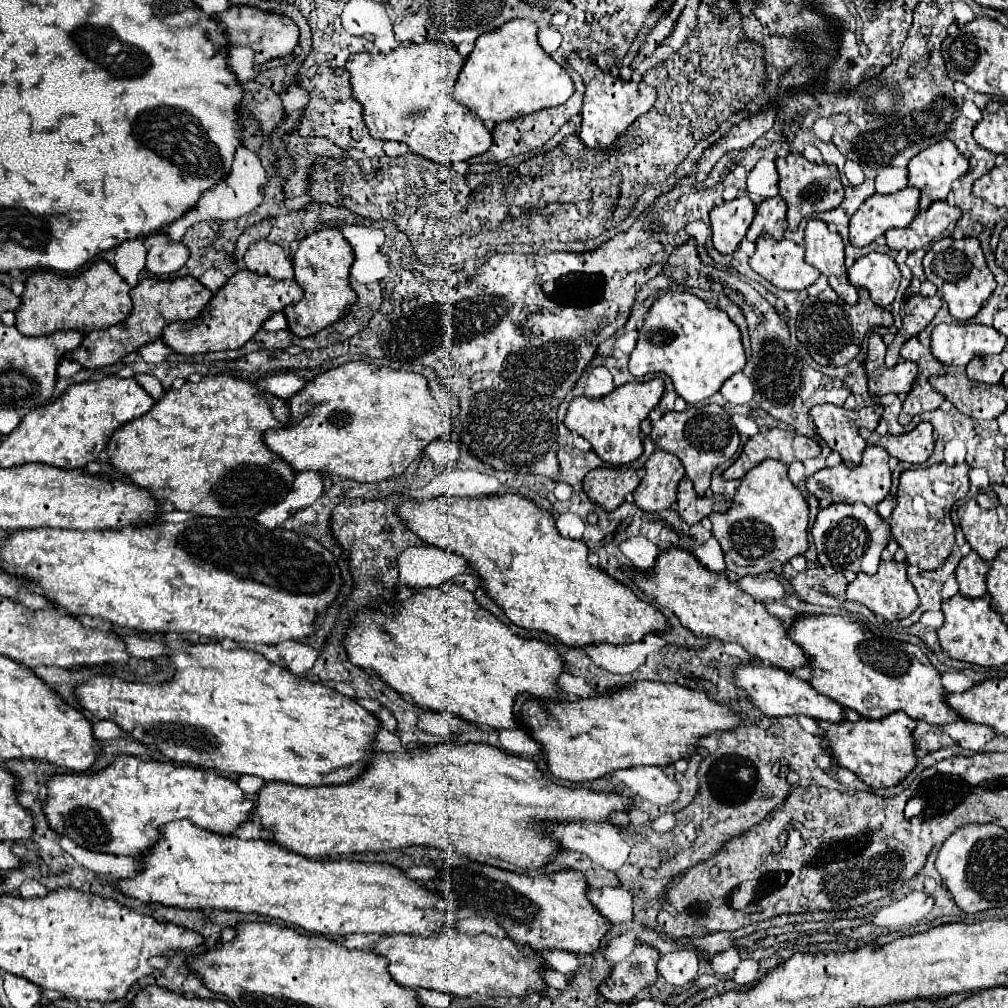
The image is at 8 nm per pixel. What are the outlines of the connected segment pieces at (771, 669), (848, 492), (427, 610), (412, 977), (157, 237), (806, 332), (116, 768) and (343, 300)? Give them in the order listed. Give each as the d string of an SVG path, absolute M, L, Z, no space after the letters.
M761 662L739 664L735 668L735 684L747 692L751 702L765 716L771 716L771 718L803 714L803 716L811 716L815 720L825 720L825 722L843 722L845 720L845 712L835 700L819 694L809 682L795 678L793 674L779 670L775 666L763 666Z
M867 446L863 452L863 460L857 468L845 468L845 464L823 468L813 476L809 476L805 486L809 494L813 494L817 500L829 500L829 502L841 502L841 504L863 502L865 506L873 508L889 494L889 488L891 488L891 470L887 462L889 462L889 454L885 448Z
M445 582L437 588L413 590L413 596L407 602L395 600L391 608L393 616L385 616L381 610L359 612L353 630L349 630L343 644L355 666L375 670L383 682L387 682L393 690L411 696L417 706L433 712L449 712L455 718L485 724L493 730L515 730L519 724L513 718L513 702L519 694L527 692L537 700L553 702L565 698L565 692L557 684L559 676L565 672L565 662L555 646L511 634L501 620L485 608L481 610L473 594L465 588Z
M445 930L431 938L391 934L377 940L375 952L389 960L391 978L409 988L429 988L453 996L517 996L525 998L529 990L545 994L547 984L541 978L545 968L543 958L539 958L531 948L515 944L511 938L493 938L489 934L463 934L459 930Z
M153 234L143 240L147 248L147 264L145 268L155 276L167 276L177 272L189 258L189 250L177 242L171 244L165 234Z
M825 288L819 296L809 296L803 300L803 306L797 314L797 338L803 348L807 348L811 358L821 366L849 364L859 354L867 330L877 326L893 326L893 316L885 308L875 306L865 288L861 288L859 302L855 306L843 302L843 298L839 298L833 288Z
M119 756L111 766L95 774L59 774L51 776L47 782L49 796L47 806L43 808L49 826L61 834L77 842L77 846L85 846L93 852L109 852L123 856L143 856L155 842L161 838L159 828L167 822L189 818L199 828L217 832L217 834L233 834L241 824L251 820L255 804L247 800L247 794L237 786L235 780L217 776L213 770L199 770L193 766L175 766L171 762L155 762L155 760L137 760L135 756Z
M323 228L299 242L299 248L293 252L295 280L303 288L305 296L301 302L289 304L285 308L285 316L289 320L289 330L307 338L327 328L329 324L341 320L345 312L355 304L355 290L349 286L349 268L353 264L353 248L343 238L339 228Z

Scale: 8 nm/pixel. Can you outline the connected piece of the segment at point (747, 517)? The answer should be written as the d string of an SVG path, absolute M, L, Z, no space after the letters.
M765 460L751 468L733 496L733 504L723 514L709 514L713 536L721 544L727 570L737 576L757 576L777 564L789 562L797 554L805 554L809 506L795 484L787 478L787 466L775 460Z

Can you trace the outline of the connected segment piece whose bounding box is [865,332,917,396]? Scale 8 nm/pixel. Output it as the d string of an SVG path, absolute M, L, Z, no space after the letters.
M879 334L869 336L869 352L865 360L867 376L869 376L869 392L873 396L881 394L901 394L909 392L911 384L917 376L917 366L913 362L899 362L895 368L885 366L885 344Z

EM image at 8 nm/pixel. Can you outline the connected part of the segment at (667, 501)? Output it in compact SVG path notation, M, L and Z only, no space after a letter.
M655 450L645 462L645 478L633 492L635 504L645 512L663 512L677 498L677 484L685 476L679 460L665 452Z

